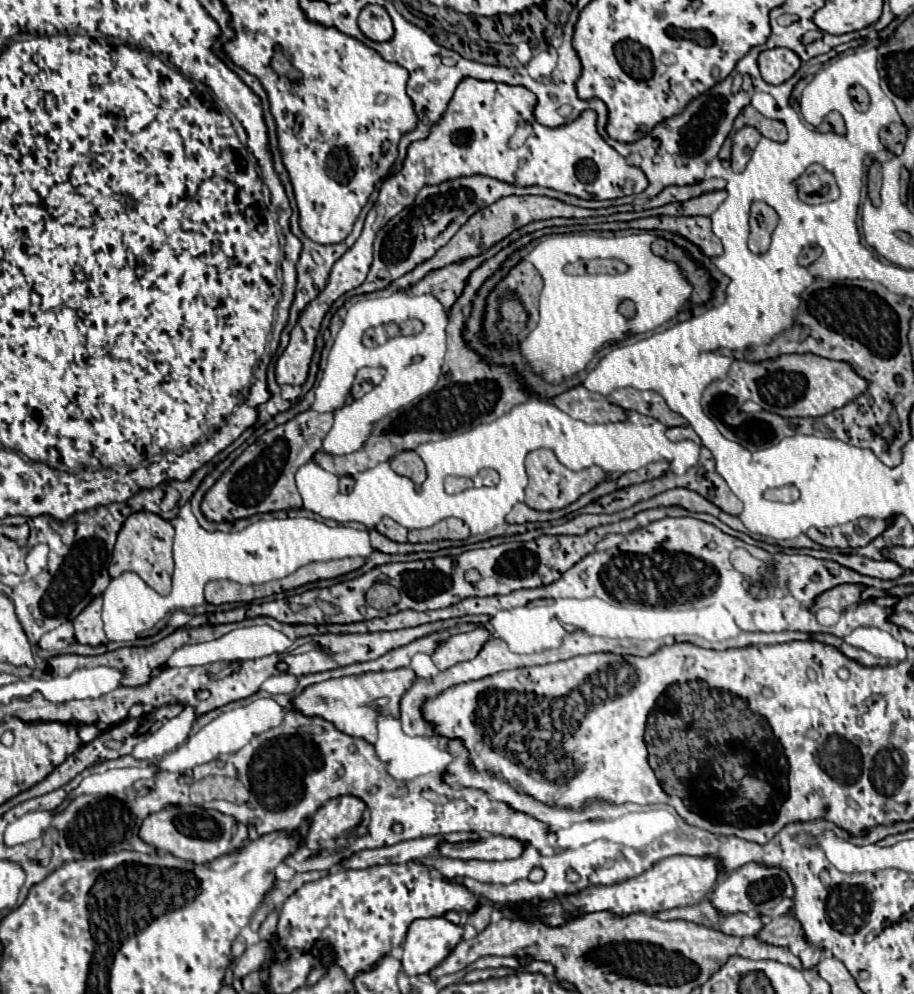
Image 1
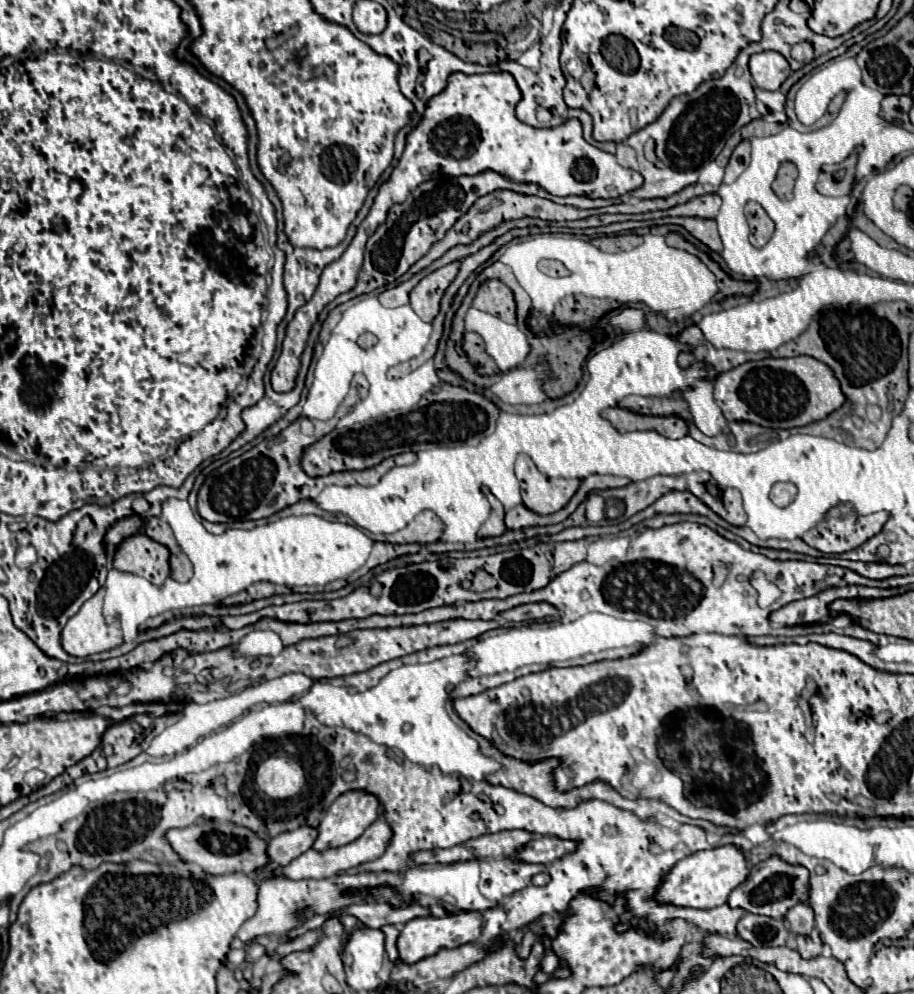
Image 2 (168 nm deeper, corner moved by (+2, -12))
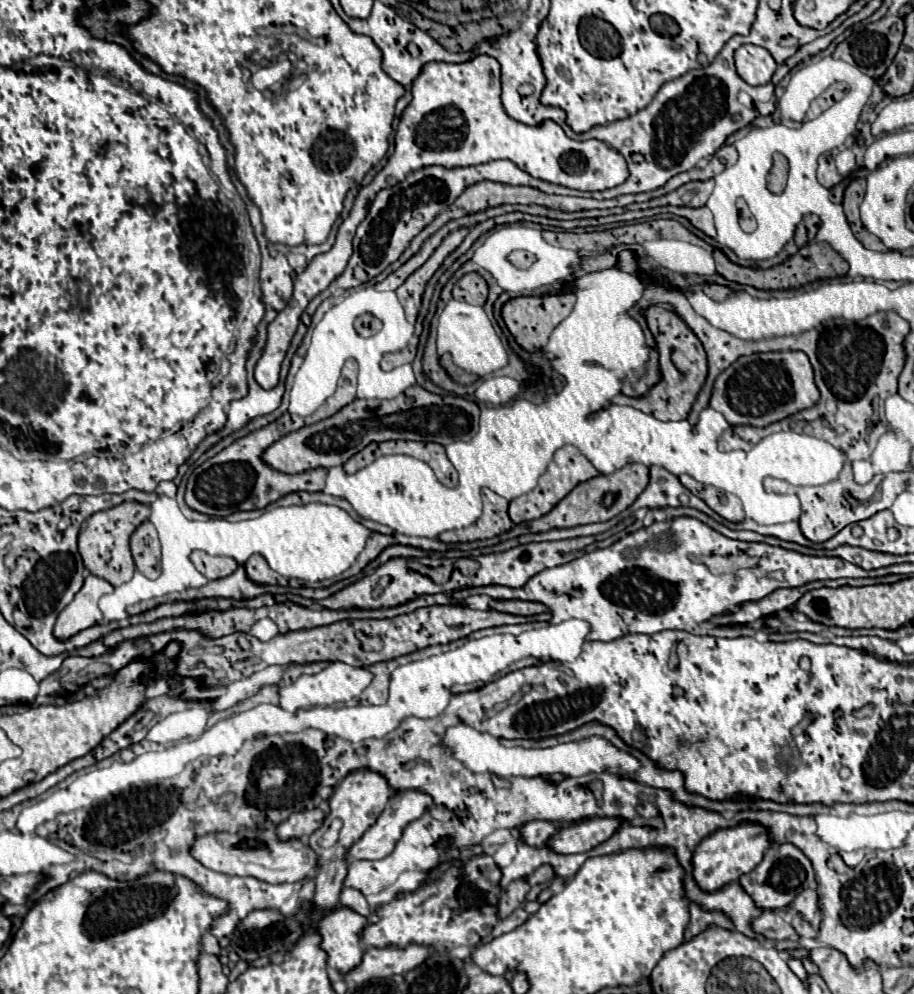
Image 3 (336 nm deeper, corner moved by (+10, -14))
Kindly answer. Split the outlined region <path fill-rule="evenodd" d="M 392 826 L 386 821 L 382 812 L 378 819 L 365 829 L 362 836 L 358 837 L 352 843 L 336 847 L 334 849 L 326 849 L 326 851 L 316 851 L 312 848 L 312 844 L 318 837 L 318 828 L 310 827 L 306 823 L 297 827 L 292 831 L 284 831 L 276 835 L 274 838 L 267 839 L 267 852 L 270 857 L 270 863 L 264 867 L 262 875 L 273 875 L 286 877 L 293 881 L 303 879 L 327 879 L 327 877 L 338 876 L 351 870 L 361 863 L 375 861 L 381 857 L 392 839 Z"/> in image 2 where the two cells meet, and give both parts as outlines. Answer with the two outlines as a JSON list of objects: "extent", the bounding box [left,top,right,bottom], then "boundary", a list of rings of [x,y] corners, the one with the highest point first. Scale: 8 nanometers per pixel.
[{"extent":[272,812,392,881],"boundary":[[[381,812],[378,819],[368,826],[362,836],[352,841],[352,843],[343,845],[343,847],[326,849],[326,851],[316,851],[313,848],[308,849],[308,851],[300,854],[299,857],[290,861],[288,865],[283,865],[283,867],[274,870],[272,875],[286,877],[286,879],[292,879],[293,881],[327,879],[327,877],[338,876],[347,870],[351,870],[353,867],[357,867],[357,865],[361,865],[361,863],[375,861],[375,859],[381,857],[388,845],[390,845],[392,834],[392,826],[386,821],[385,816]]]},{"extent":[262,823,318,875],"boundary":[[[305,823],[297,829],[284,831],[272,839],[267,839],[270,863],[264,867],[262,875],[272,875],[274,870],[288,865],[300,854],[311,849],[317,837],[318,828],[310,827]]]}]

